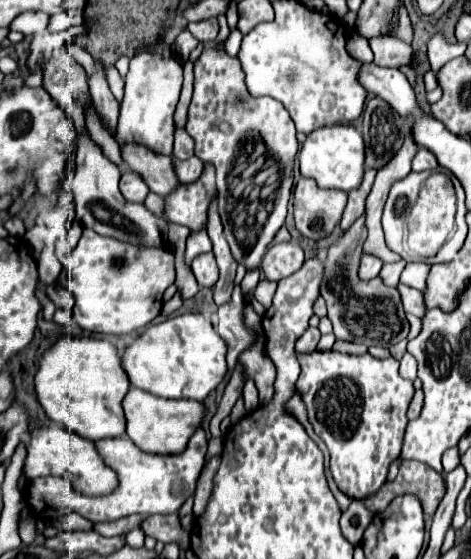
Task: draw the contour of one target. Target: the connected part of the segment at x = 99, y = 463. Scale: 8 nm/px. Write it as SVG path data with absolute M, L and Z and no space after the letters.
M51 420L41 428L35 428L25 444L27 456L23 462L23 476L25 478L39 478L39 476L63 476L71 482L75 490L81 494L109 494L117 486L115 472L111 468L105 468L105 462L101 456L97 456L97 450L93 442L56 426Z

